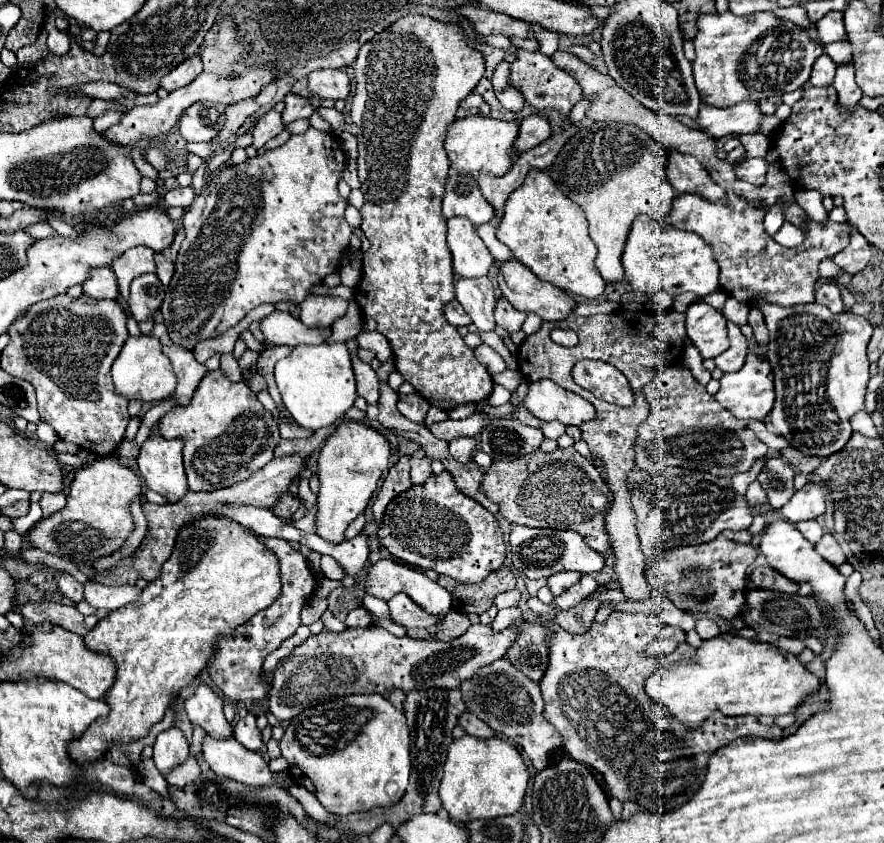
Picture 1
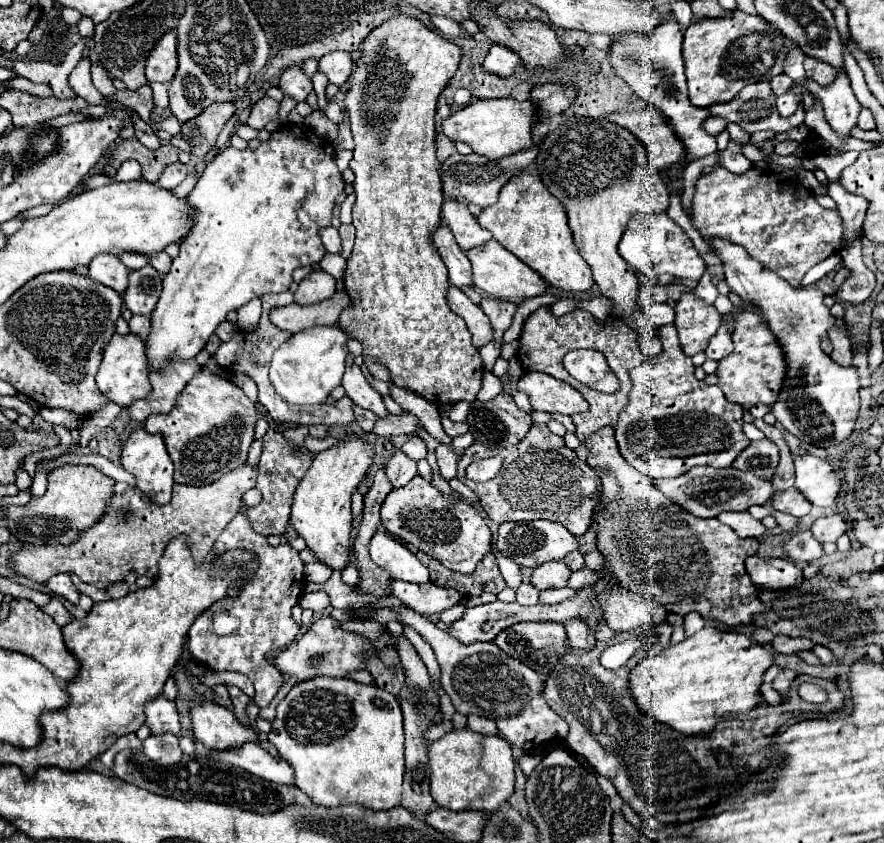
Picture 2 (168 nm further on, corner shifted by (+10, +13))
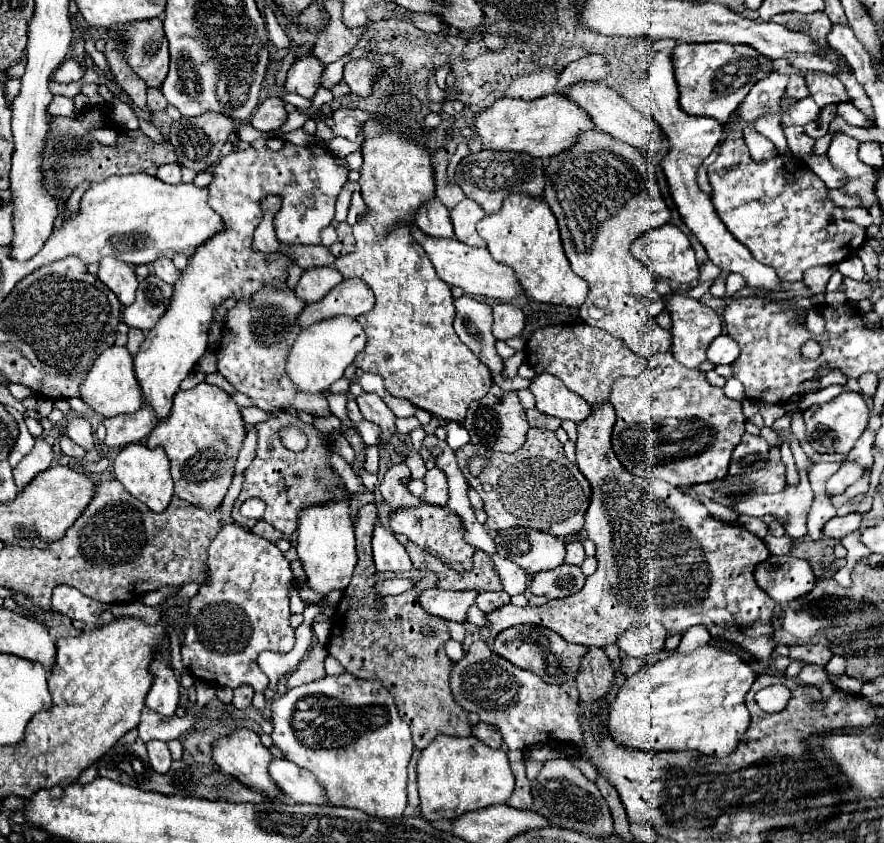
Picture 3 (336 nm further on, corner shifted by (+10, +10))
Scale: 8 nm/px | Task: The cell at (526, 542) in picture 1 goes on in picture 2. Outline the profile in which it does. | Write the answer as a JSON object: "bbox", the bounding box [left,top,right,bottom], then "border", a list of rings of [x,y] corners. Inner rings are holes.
{"bbox":[495,520,579,568],"border":[[[531,520],[531,522],[503,522],[499,526],[499,536],[495,546],[509,556],[511,560],[515,560],[519,566],[527,566],[527,568],[537,568],[543,562],[551,562],[551,560],[563,560],[569,552],[575,552],[579,548],[577,538],[563,528],[561,524],[549,522],[549,520]]]}

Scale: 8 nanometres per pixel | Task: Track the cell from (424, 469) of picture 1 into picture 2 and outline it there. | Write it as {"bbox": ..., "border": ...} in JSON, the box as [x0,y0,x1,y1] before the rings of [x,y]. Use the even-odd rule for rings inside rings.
{"bbox":[385,450,417,488],"border":[[[397,450],[393,458],[385,464],[385,474],[393,488],[401,488],[409,484],[413,476],[417,476],[417,464],[411,458],[407,458],[401,450]]]}

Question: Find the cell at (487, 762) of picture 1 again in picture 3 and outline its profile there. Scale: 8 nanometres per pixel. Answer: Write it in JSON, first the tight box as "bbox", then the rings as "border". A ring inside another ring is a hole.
{"bbox":[417,735,513,821],"border":[[[439,735],[421,751],[417,763],[417,785],[421,797],[421,815],[429,821],[455,819],[467,811],[507,803],[513,793],[513,773],[507,753],[491,749],[475,737]]]}

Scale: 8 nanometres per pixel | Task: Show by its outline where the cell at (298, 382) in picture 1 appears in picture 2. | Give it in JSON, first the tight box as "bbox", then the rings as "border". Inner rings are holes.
{"bbox":[271,326,349,404],"border":[[[313,326],[293,334],[279,346],[271,360],[271,382],[289,404],[323,404],[329,392],[341,384],[345,372],[349,336],[339,326]]]}

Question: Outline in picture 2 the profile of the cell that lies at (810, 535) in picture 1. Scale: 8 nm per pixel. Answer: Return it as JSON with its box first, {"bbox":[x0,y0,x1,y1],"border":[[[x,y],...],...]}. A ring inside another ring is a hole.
{"bbox":[773,486,811,518],"border":[[[793,486],[773,494],[773,508],[779,512],[797,516],[797,518],[811,512],[809,500],[805,500],[805,496],[801,496],[801,492],[797,492],[797,488],[793,488]]]}

